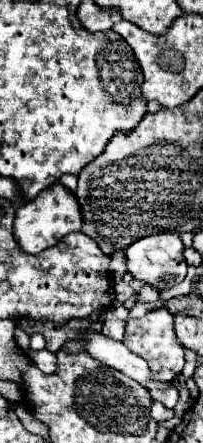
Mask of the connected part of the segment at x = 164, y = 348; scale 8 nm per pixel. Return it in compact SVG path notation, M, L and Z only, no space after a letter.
M161 307L161 309L155 309L151 313L147 313L145 317L141 319L127 319L125 321L125 335L123 335L123 343L125 347L143 357L149 365L149 371L151 371L151 377L155 381L163 381L163 383L171 383L183 369L183 355L185 355L185 349L181 347L181 343L175 339L175 331L173 331L173 315Z

